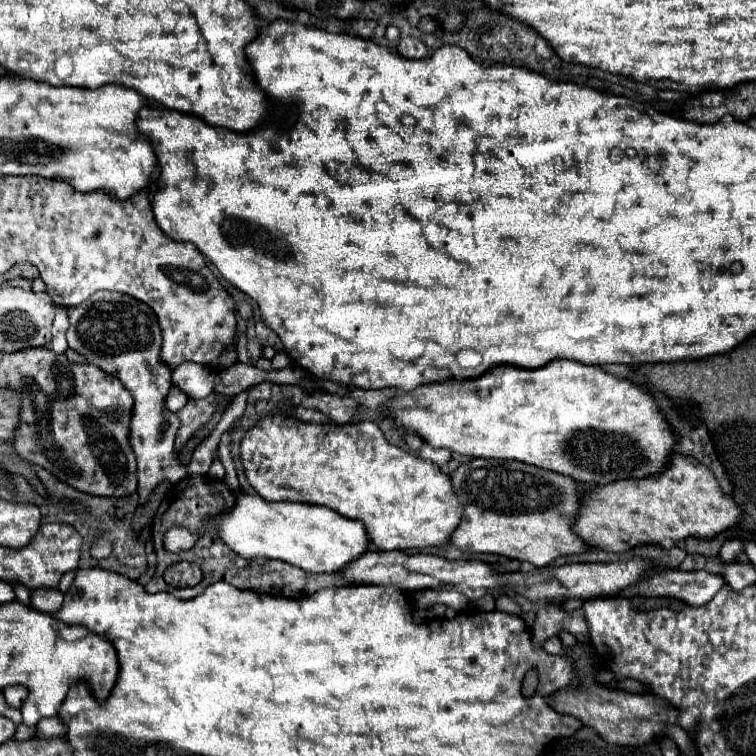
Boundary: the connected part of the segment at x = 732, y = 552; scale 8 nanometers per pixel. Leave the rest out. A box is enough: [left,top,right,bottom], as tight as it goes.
[720,539,742,561]

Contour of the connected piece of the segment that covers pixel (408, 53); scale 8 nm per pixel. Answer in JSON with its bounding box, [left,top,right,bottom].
[398,37,428,59]

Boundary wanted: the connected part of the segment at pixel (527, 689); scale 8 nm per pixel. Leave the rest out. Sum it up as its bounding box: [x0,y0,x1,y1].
[522,669,538,700]

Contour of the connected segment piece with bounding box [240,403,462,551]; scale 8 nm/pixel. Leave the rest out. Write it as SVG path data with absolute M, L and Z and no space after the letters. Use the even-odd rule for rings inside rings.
M280 403L270 415L262 417L252 429L248 429L244 433L244 437L240 439L240 459L244 463L244 475L248 479L248 483L252 485L252 489L264 497L266 501L276 501L276 499L284 499L284 501L300 501L300 503L312 503L312 505L326 505L330 507L332 511L340 513L342 517L348 517L348 519L356 519L356 521L362 521L364 523L364 529L366 529L366 535L370 537L370 543L378 549L378 551L392 551L392 549L400 549L400 551L406 551L406 549L422 549L422 547L428 547L428 545L446 545L448 539L450 539L450 533L454 531L454 527L460 523L460 517L462 517L462 509L460 509L460 503L456 501L456 495L452 493L452 487L450 487L450 477L444 475L436 465L432 465L430 461L424 461L396 445L390 445L380 427L372 421L360 421L360 423L346 423L346 425L340 425L340 423L308 423L308 421L300 421L296 417L290 417L288 415L288 409L292 409L294 405L290 403Z

